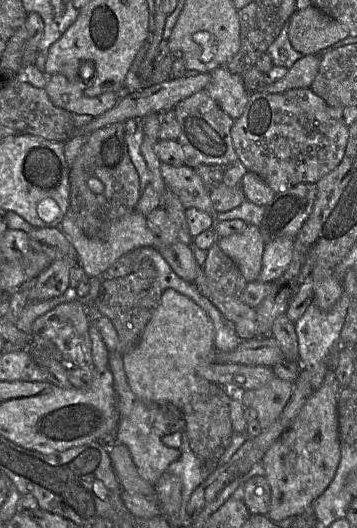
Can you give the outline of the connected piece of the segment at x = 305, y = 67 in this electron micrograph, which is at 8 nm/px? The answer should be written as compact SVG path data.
M305 55L289 69L286 76L273 84L266 84L260 92L280 94L291 89L309 89L319 71L320 63L318 55Z

